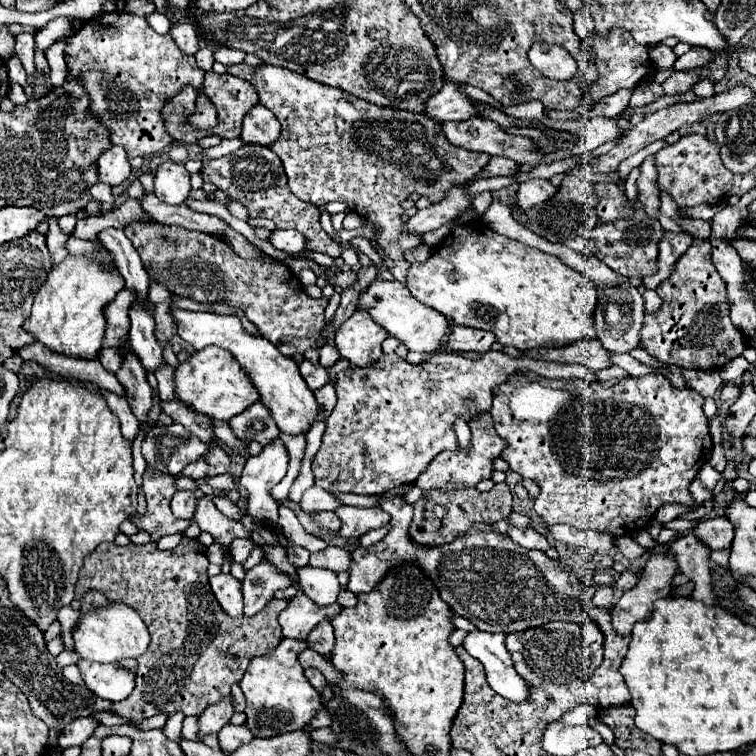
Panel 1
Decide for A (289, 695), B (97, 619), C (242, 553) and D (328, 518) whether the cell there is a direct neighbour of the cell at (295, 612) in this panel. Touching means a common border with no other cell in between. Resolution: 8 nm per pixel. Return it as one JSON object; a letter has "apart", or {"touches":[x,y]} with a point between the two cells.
{"A":{"touches":[294,638]},"B":"apart","C":"apart","D":"apart"}

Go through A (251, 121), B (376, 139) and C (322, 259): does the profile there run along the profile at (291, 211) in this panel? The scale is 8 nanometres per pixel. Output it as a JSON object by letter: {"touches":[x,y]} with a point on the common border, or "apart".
{"A":{"touches":[257,144]},"B":{"touches":[287,180]},"C":{"touches":[320,252]}}

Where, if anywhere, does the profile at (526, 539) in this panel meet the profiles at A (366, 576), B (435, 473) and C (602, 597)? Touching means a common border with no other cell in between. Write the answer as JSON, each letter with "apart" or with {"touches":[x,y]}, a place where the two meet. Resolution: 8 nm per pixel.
{"A":{"touches":[524,546]},"B":"apart","C":"apart"}

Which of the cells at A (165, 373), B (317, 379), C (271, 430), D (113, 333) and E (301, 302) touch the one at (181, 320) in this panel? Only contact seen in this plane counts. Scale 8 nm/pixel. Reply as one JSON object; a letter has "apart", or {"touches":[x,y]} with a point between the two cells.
{"A":"apart","B":{"touches":[304,380]},"C":{"touches":[271,414]},"D":"apart","E":{"touches":[275,346]}}

